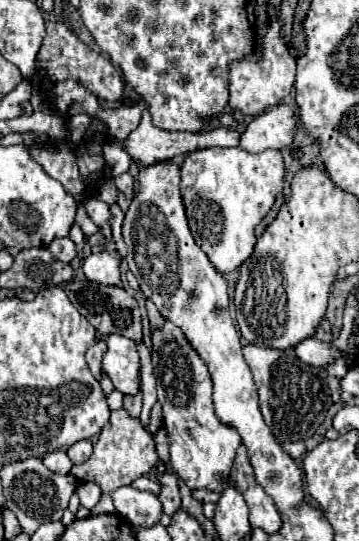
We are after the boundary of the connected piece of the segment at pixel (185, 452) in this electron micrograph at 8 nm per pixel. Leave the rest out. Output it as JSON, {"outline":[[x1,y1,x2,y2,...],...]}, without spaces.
{"outline":[[166,321,162,329,152,331,152,365,158,381,158,401,164,409,164,425,168,427,174,471,192,491,208,489,220,493,230,479,240,435,236,429,220,423,214,415,208,367,196,357,196,351,188,345,184,333,180,333,172,321]]}

